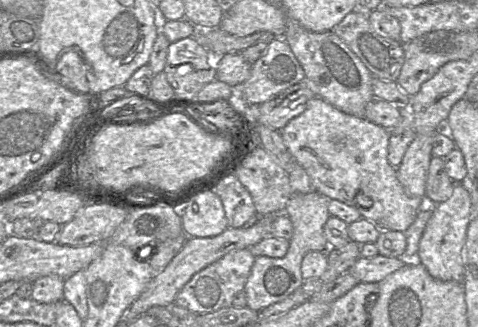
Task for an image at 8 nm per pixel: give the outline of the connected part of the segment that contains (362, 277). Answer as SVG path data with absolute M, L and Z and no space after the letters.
M376 255L371 258L359 257L358 260L351 266L348 272L353 275L359 283L378 283L391 273L399 270L407 263L414 262L415 260L409 260L402 257L390 258L382 255Z

